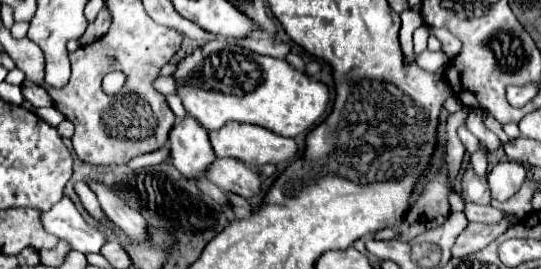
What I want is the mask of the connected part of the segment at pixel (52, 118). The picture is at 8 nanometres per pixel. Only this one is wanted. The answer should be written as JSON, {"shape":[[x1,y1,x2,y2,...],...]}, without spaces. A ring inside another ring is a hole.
{"shape":[[39,107,39,109,37,109,37,111,33,111,33,113,35,113,37,117,41,117,43,121,47,121,49,125,53,125,53,127,55,127,55,125,59,125,59,123,65,119,63,115,59,115,59,113,57,113,57,109,55,109,55,107]]}

